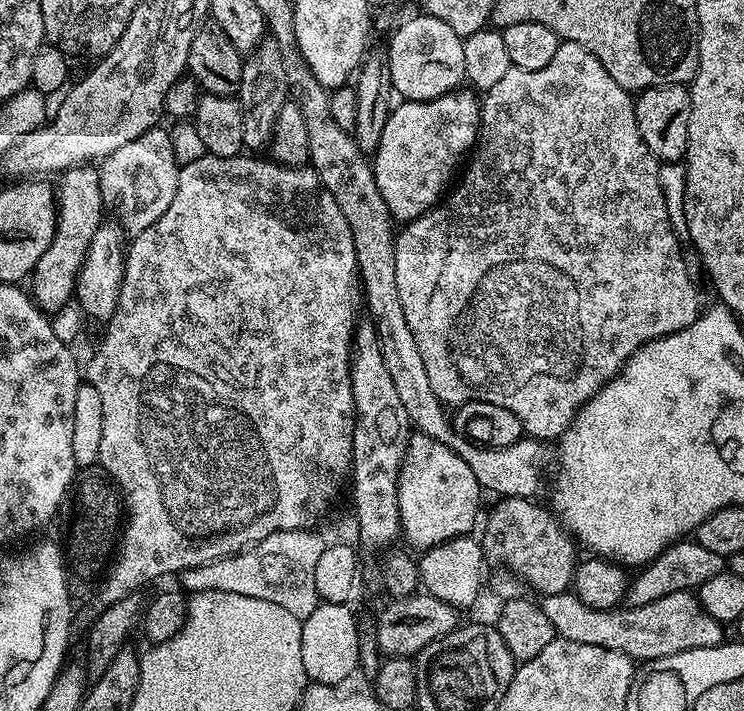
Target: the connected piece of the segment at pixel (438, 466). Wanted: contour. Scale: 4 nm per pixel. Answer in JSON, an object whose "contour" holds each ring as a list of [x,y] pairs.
{"contour":[[[413,431],[408,437],[406,452],[402,458],[402,466],[398,474],[398,514],[400,515],[400,531],[403,539],[408,539],[419,550],[427,550],[438,546],[455,536],[467,536],[476,524],[476,515],[480,512],[480,496],[482,489],[470,471],[470,466],[434,438]]]}

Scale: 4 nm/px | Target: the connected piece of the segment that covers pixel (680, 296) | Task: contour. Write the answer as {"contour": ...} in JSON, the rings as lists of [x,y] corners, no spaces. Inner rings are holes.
{"contour":[[[566,40],[558,46],[558,50],[554,50],[554,58],[550,58],[550,66],[542,66],[542,70],[534,70],[533,72],[512,67],[510,70],[506,70],[506,75],[503,76],[497,84],[490,86],[490,90],[483,93],[482,103],[480,105],[480,135],[476,137],[476,142],[471,149],[470,159],[467,161],[467,164],[463,169],[463,172],[465,171],[464,177],[461,178],[460,185],[457,186],[456,192],[449,191],[436,207],[429,210],[426,214],[422,214],[417,220],[407,221],[407,223],[401,227],[404,229],[401,230],[400,228],[399,231],[395,233],[395,277],[398,282],[398,293],[402,302],[403,313],[406,314],[406,323],[410,326],[411,333],[414,334],[414,341],[417,343],[418,353],[422,354],[423,365],[426,368],[431,389],[434,390],[434,394],[437,395],[437,398],[443,405],[459,406],[471,400],[494,402],[494,406],[502,406],[506,410],[510,410],[510,414],[514,414],[518,418],[521,429],[523,429],[529,437],[545,442],[552,442],[571,424],[576,416],[576,411],[578,411],[594,393],[600,391],[600,388],[604,384],[610,383],[611,380],[619,374],[620,367],[622,367],[643,344],[651,340],[656,340],[659,336],[674,334],[678,330],[682,330],[686,326],[693,324],[697,316],[701,315],[702,307],[700,308],[700,296],[696,293],[696,284],[692,281],[692,276],[688,273],[687,266],[684,265],[683,254],[680,253],[682,241],[676,237],[674,230],[670,226],[666,198],[662,194],[662,186],[660,185],[661,161],[657,160],[655,154],[648,149],[646,142],[642,138],[642,134],[638,130],[636,105],[633,97],[625,88],[618,86],[618,82],[614,82],[614,78],[610,78],[610,74],[606,74],[606,66],[602,66],[602,62],[598,62],[598,58],[594,58],[594,54],[590,54],[590,50],[586,50],[586,46],[578,46],[574,42]]]}

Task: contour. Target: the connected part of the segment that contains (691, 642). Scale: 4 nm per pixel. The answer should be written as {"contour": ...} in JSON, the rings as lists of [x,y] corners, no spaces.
{"contour":[[[569,590],[562,594],[550,594],[543,597],[539,601],[539,605],[546,614],[546,618],[550,618],[550,626],[559,639],[570,642],[586,642],[586,646],[602,646],[606,650],[618,650],[629,656],[634,662],[661,660],[670,654],[682,654],[686,650],[713,648],[725,643],[726,640],[726,636],[724,636],[725,625],[710,618],[710,614],[706,614],[706,610],[692,592],[666,594],[666,598],[658,598],[656,602],[650,602],[646,606],[598,609],[586,606],[586,602],[582,602],[576,597],[575,592]]]}

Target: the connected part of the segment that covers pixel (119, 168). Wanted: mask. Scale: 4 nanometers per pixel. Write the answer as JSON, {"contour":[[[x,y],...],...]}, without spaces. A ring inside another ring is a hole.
{"contour":[[[157,126],[144,131],[134,142],[126,142],[99,161],[99,189],[105,205],[114,206],[121,229],[130,236],[152,226],[166,212],[177,193],[180,169],[175,154],[172,135]]]}

